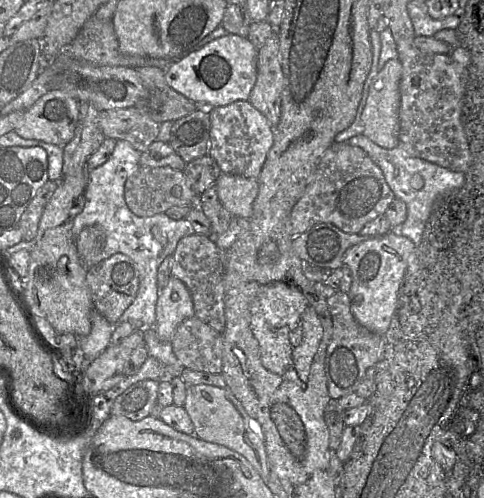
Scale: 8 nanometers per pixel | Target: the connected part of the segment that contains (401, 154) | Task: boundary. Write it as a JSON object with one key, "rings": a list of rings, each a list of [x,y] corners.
{"rings":[[[364,134],[356,135],[349,139],[348,142],[362,148],[370,156],[383,171],[396,199],[405,202],[407,218],[399,227],[398,232],[409,238],[417,246],[421,242],[435,200],[447,192],[460,189],[465,183],[465,174],[448,170],[421,158],[412,157],[401,146],[391,149],[383,148]]]}

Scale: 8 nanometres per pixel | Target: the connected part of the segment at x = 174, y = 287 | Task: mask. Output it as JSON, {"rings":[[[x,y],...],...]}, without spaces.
{"rings":[[[170,276],[156,303],[155,329],[158,337],[171,342],[177,327],[194,316],[190,290],[180,279]]]}

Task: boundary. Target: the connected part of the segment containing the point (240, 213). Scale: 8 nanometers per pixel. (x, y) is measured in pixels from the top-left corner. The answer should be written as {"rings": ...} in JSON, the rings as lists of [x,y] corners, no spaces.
{"rings":[[[221,173],[214,185],[219,200],[233,217],[251,218],[259,193],[258,179]]]}

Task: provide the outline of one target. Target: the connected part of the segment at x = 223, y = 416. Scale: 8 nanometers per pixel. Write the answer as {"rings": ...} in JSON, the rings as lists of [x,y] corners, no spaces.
{"rings":[[[189,385],[184,408],[189,414],[195,435],[200,439],[226,446],[243,455],[266,481],[271,476],[263,434],[257,434],[250,427],[250,418],[239,400],[228,388],[214,385]]]}

